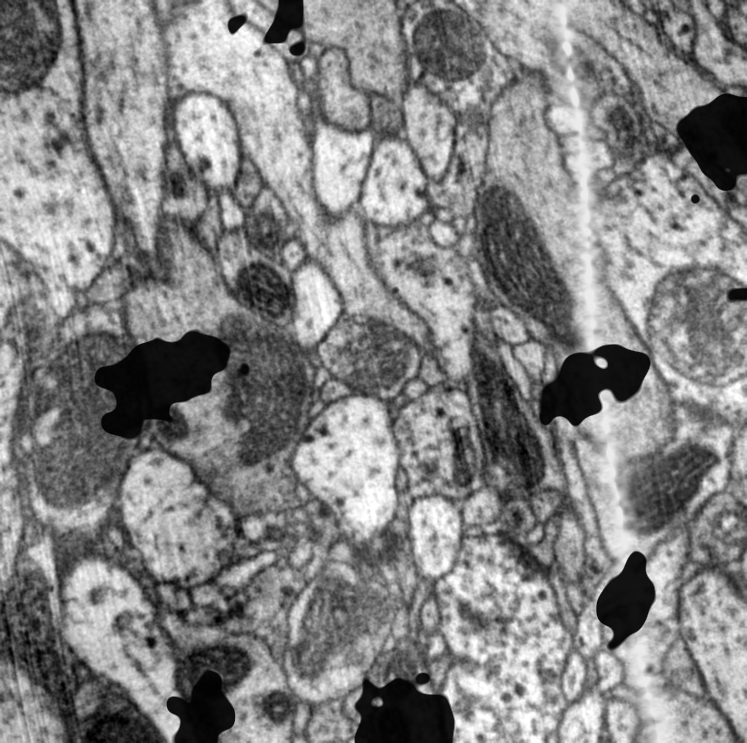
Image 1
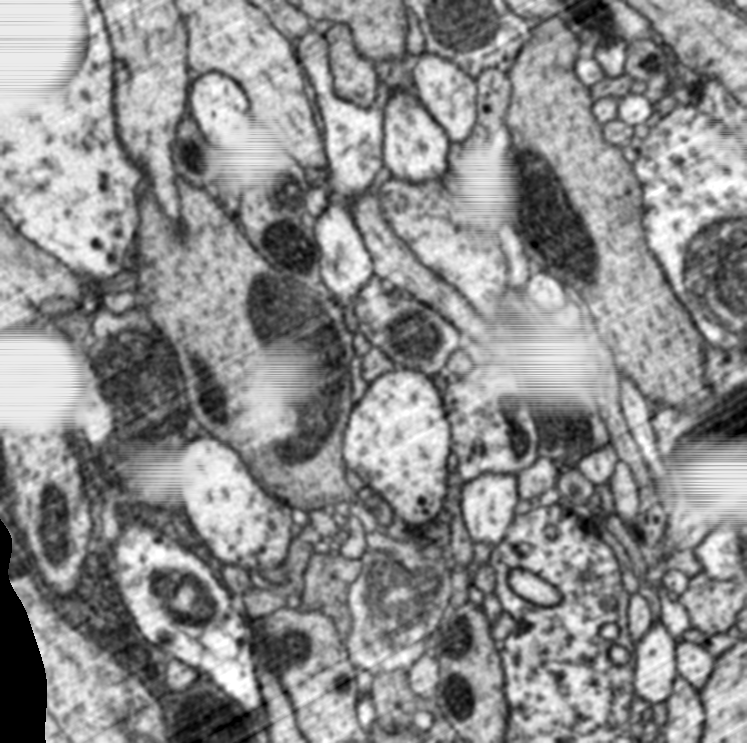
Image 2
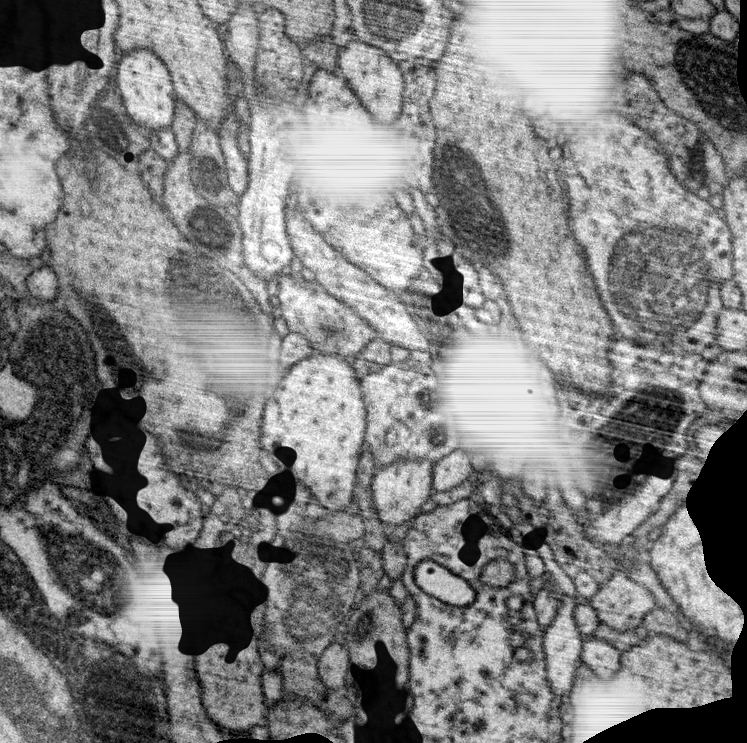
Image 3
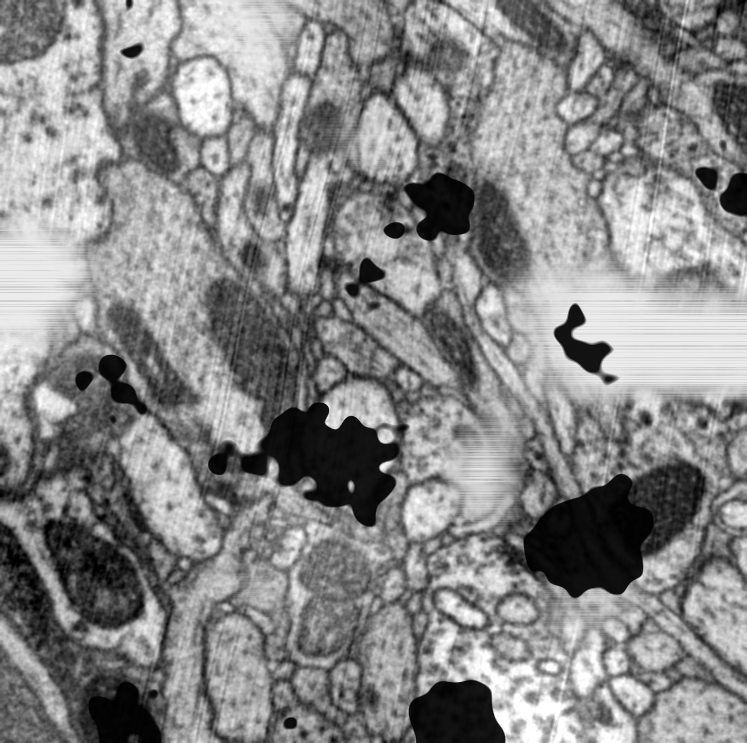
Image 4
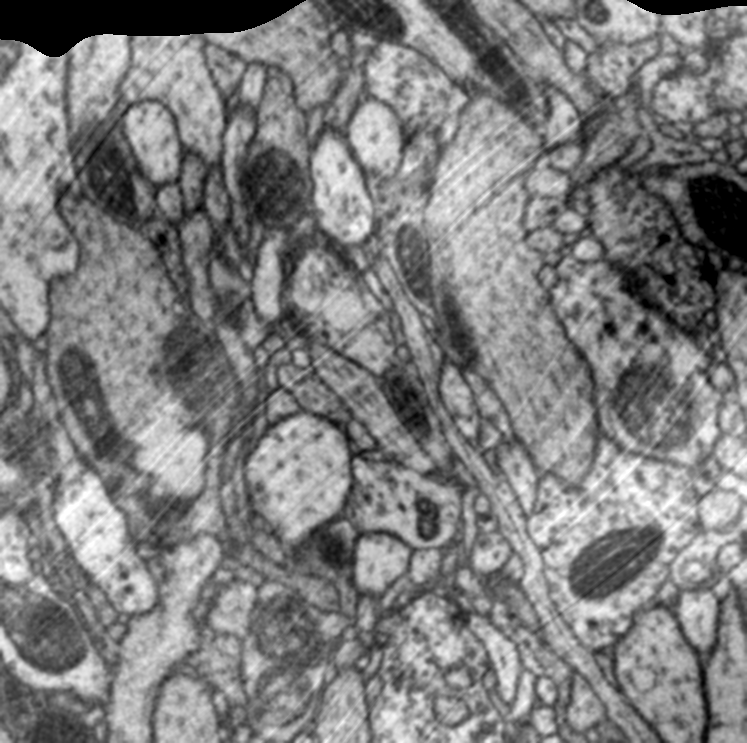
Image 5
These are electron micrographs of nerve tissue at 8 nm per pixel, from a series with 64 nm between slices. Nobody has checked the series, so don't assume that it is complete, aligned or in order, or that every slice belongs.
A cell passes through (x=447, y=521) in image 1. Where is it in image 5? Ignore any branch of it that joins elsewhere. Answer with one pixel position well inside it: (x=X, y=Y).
(x=378, y=559)

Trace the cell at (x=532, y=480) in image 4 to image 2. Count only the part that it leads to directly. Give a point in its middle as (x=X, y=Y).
(x=597, y=467)

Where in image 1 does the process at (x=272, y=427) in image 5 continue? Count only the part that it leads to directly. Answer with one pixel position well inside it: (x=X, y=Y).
(x=348, y=457)

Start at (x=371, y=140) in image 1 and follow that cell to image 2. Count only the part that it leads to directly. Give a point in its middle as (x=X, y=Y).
(x=352, y=136)

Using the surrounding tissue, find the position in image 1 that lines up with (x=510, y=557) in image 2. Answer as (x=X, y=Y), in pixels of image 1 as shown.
(x=453, y=585)

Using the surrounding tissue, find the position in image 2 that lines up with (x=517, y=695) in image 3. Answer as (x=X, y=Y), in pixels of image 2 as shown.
(x=611, y=697)

